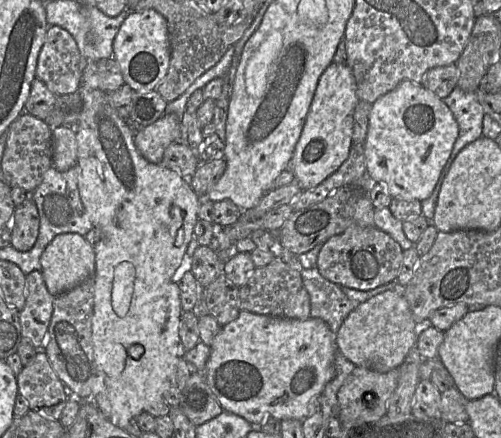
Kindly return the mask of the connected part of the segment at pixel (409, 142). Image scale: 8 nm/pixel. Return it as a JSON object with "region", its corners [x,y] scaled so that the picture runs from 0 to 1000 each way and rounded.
{"region":[[[804,183],[788,203],[741,237],[725,329],[733,393],[747,418],[766,422],[782,452],[842,461],[862,443],[912,313],[914,281],[884,224],[874,224],[840,192]]]}

